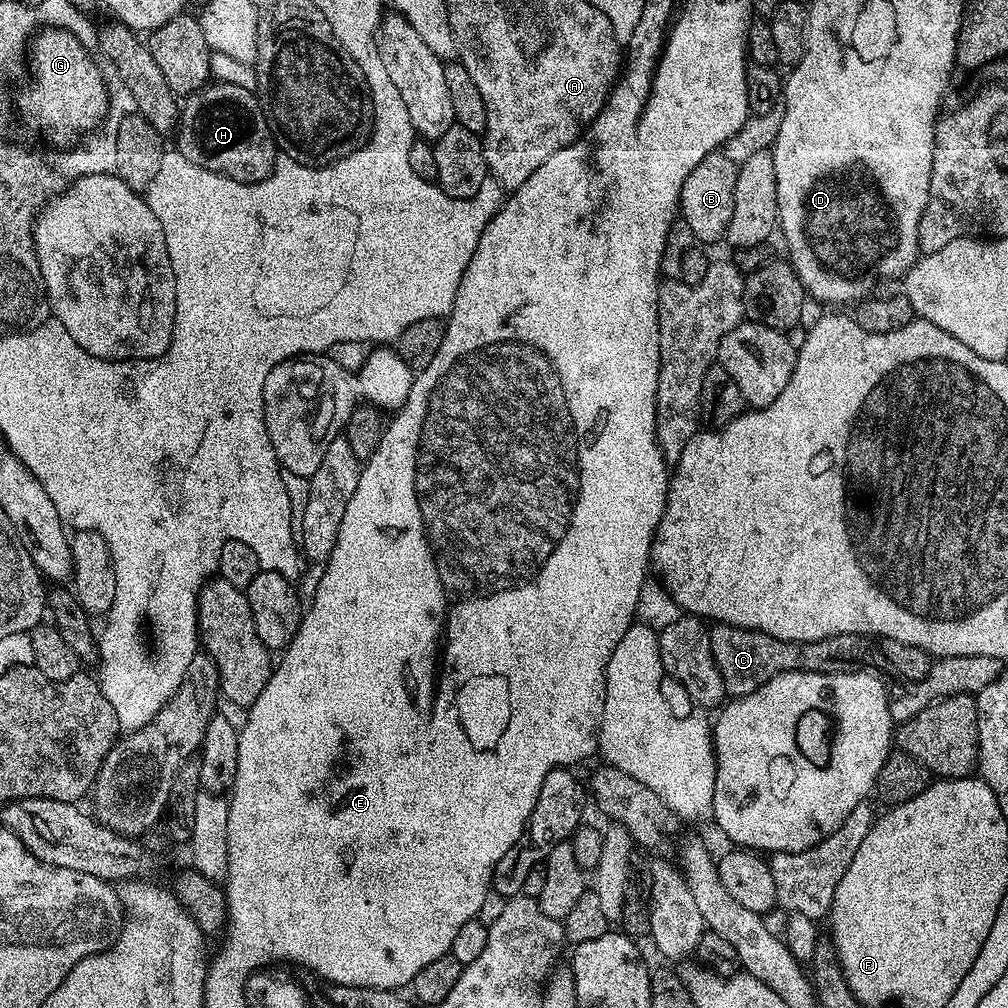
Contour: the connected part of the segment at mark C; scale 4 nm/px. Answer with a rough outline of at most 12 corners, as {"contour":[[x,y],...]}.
{"contour":[[719,622],[710,650],[729,697],[783,672],[879,673],[858,634],[805,644]]}

